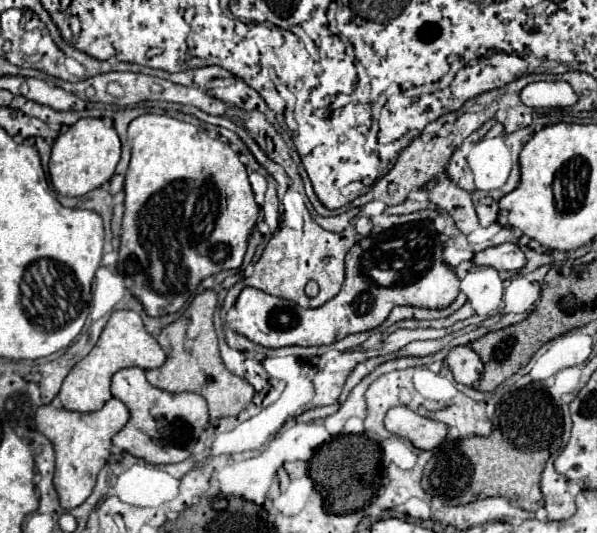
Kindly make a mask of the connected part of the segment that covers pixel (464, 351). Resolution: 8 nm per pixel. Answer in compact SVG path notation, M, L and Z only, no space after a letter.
M464 345L464 347L454 347L454 349L448 353L446 363L448 363L454 379L456 379L458 383L462 383L462 385L474 385L474 383L480 379L482 369L484 369L480 357L478 357L468 345Z

